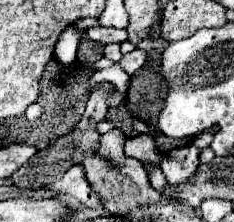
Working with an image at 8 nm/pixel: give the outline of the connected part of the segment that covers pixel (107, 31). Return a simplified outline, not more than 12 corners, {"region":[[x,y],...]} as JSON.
{"region":[[106,26],[88,28],[88,38],[102,46],[124,42],[126,32]]}

